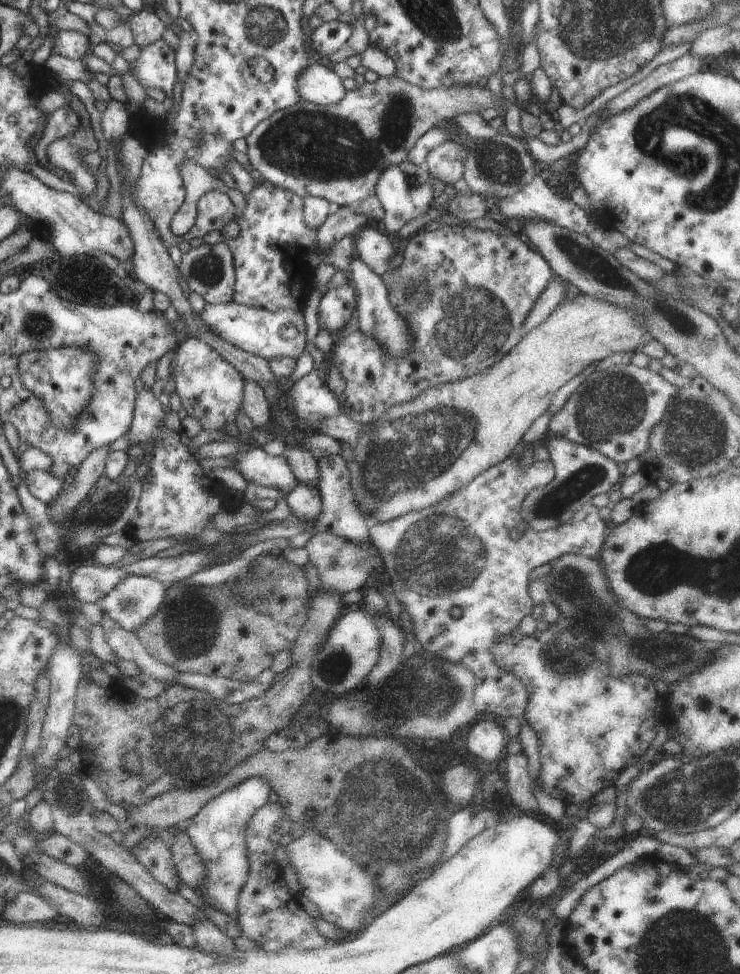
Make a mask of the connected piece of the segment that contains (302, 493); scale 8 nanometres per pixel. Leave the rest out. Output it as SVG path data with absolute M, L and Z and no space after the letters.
M298 483L295 489L289 492L285 501L291 508L292 517L312 521L322 512L323 502L316 487L308 483Z

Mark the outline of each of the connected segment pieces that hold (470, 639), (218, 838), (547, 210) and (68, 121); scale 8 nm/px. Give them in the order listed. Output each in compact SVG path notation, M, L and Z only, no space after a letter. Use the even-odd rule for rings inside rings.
M514 454L505 458L502 462L496 463L488 470L482 471L476 478L473 478L468 482L468 484L453 490L446 498L435 502L432 506L427 506L419 511L408 511L405 515L397 516L396 518L388 519L381 523L371 523L369 527L369 538L372 544L379 550L379 554L383 560L383 568L389 576L394 594L396 598L398 598L398 602L401 602L401 606L410 614L412 622L414 622L413 634L415 635L415 639L420 642L426 652L433 652L439 657L446 658L447 661L467 666L467 668L475 674L475 677L478 678L478 686L475 686L473 701L476 710L479 710L480 714L490 712L490 714L496 714L496 716L500 716L500 718L517 717L519 719L522 718L525 708L529 704L527 688L523 685L521 678L518 678L511 670L506 671L500 667L498 659L504 648L507 648L507 644L511 641L511 639L509 639L506 642L505 636L512 636L512 634L518 630L522 618L531 614L532 608L535 606L532 599L530 599L530 595L528 595L528 586L531 582L531 580L528 579L528 576L534 568L553 562L559 556L566 553L584 555L593 559L597 558L605 541L605 521L598 515L599 508L590 502L586 503L582 508L579 508L574 513L574 516L571 516L569 521L562 523L560 526L552 527L545 531L534 530L523 519L523 516L521 515L521 506L532 489L546 486L555 477L555 466L552 464L551 460L543 462L534 460L530 466L520 466L520 461L522 459L522 454ZM513 528L522 530L522 538L520 538L520 540L513 540L510 537L509 532ZM452 608L461 608L463 612L462 616L460 616L460 618L452 618L452 614L450 614ZM490 647L495 648L494 653L490 652Z
M248 777L209 800L204 808L189 820L190 824L185 830L207 868L205 879L201 887L195 888L195 892L202 896L206 904L235 919L238 918L238 897L249 877L247 824L251 816L268 803L271 789L265 779Z
M536 175L534 180L527 184L522 190L511 194L510 197L500 199L483 199L490 204L496 203L501 209L501 214L507 219L509 218L526 218L528 220L543 220L558 225L559 227L567 228L575 233L587 234L591 229L589 224L588 212L576 205L572 199L559 196L540 175Z
M61 108L47 114L47 123L43 135L35 148L38 164L45 167L47 160L47 146L56 139L65 137L68 133L78 130L79 118L70 108Z

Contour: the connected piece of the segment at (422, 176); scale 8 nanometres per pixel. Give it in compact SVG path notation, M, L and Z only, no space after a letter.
M408 160L390 165L383 170L375 186L375 194L386 212L383 221L388 232L398 232L412 218L420 216L432 207L435 199L431 180L432 176L424 166Z

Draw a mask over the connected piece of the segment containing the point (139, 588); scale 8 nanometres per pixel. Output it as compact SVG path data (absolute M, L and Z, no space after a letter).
M131 574L96 603L123 629L134 631L158 610L170 585L152 577Z

